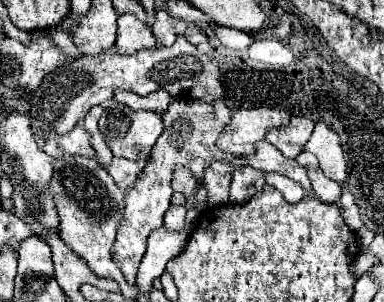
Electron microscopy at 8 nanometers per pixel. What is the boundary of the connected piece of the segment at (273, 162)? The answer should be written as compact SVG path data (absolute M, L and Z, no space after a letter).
M259 141L257 143L257 153L255 155L249 155L245 159L239 161L241 163L247 163L251 167L257 167L261 171L275 171L275 173L281 173L281 175L287 175L289 179L297 181L303 185L303 189L307 191L309 197L315 197L313 189L311 189L311 181L307 177L307 169L301 167L297 161L291 161L291 159L285 159L279 149L275 149L269 141Z

